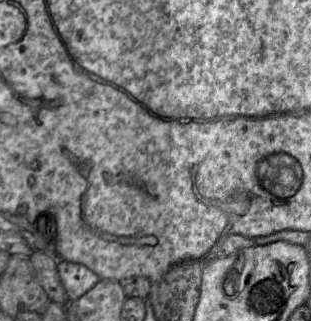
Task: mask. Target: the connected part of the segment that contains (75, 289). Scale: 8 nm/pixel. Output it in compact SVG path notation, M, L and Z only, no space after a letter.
M58 260L57 271L69 302L80 298L101 280L86 266L66 260Z

